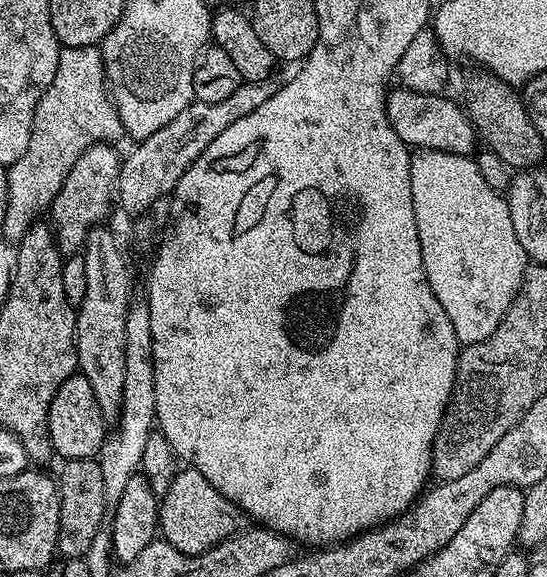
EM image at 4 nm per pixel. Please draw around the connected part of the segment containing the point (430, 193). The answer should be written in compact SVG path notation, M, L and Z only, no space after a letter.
M435 150L414 154L411 159L411 186L417 239L421 239L421 259L429 287L433 287L437 303L445 307L445 315L449 315L449 323L453 323L460 346L481 343L497 331L529 268L528 257L513 229L510 207L507 203L491 205L493 190L471 157L458 157Z

